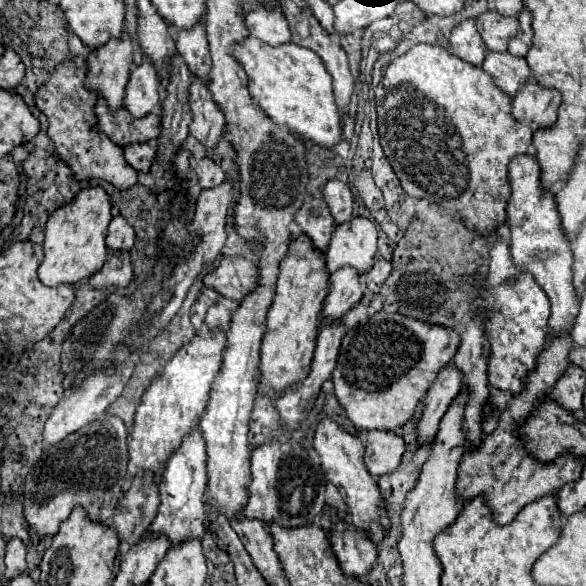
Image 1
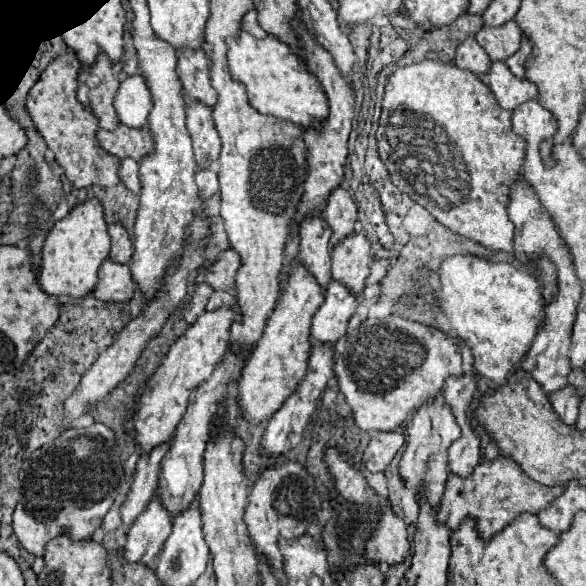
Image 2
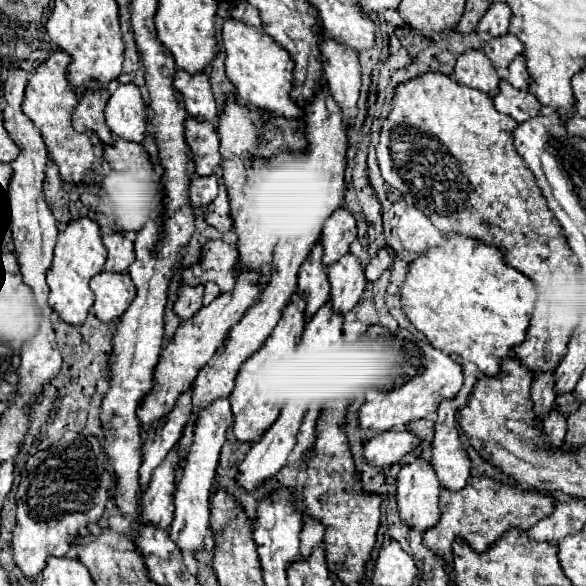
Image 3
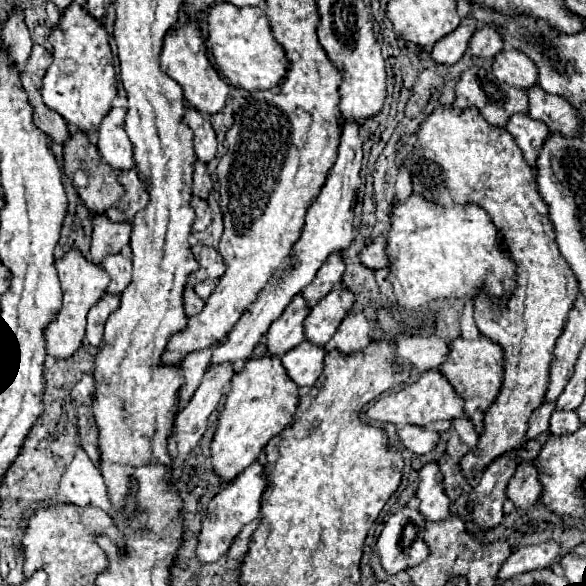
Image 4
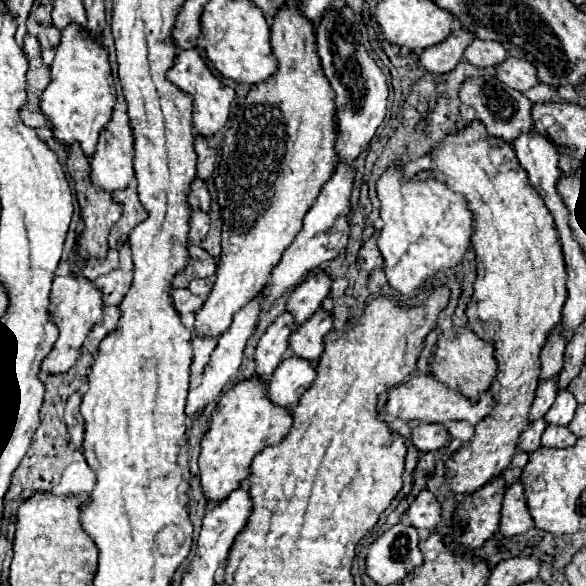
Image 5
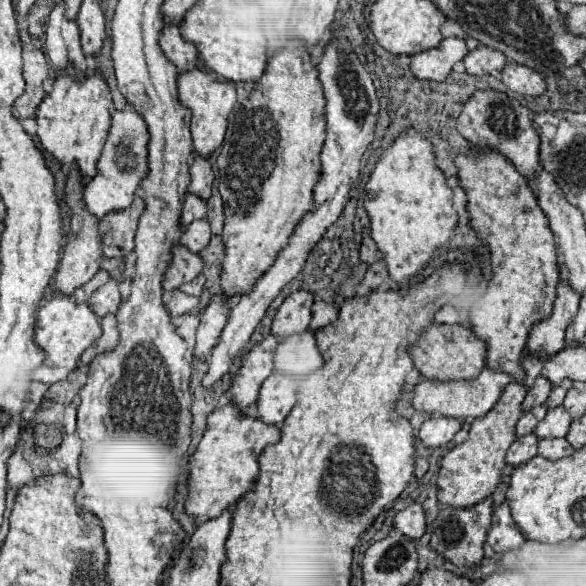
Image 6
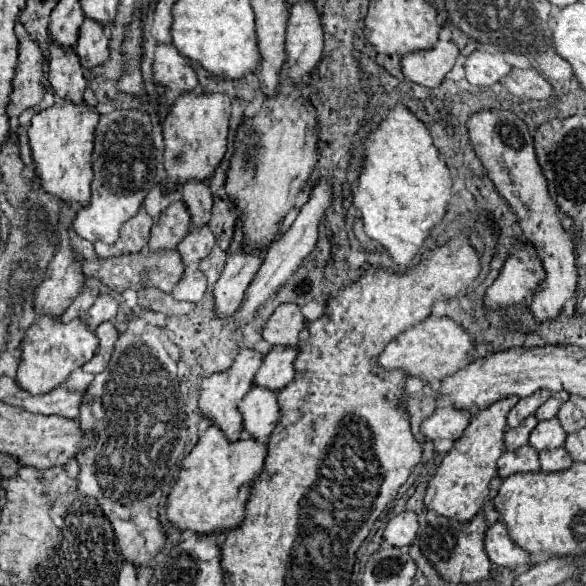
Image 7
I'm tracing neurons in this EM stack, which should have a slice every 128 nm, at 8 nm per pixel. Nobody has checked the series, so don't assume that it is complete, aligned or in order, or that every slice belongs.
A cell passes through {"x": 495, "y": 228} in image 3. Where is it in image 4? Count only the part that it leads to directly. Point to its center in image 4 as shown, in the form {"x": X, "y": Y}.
{"x": 458, "y": 159}

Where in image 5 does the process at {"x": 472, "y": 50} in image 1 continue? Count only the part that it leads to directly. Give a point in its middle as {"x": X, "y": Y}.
{"x": 507, "y": 115}

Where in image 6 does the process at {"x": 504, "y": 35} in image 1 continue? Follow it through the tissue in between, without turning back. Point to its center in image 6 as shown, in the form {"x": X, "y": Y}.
{"x": 519, "y": 78}

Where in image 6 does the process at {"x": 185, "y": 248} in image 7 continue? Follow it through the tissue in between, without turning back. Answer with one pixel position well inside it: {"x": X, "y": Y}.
{"x": 197, "y": 237}

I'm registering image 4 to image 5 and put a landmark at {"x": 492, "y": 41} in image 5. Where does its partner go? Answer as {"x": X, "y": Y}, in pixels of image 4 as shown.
{"x": 492, "y": 41}

